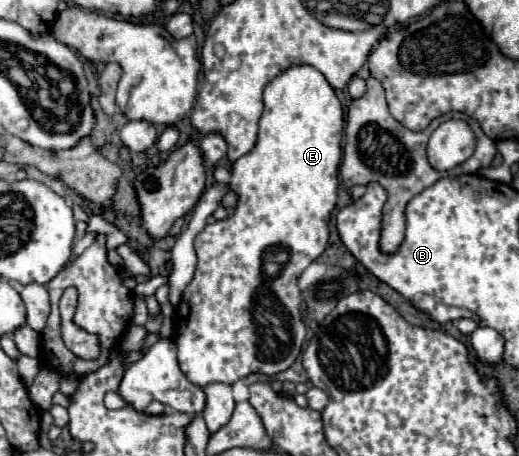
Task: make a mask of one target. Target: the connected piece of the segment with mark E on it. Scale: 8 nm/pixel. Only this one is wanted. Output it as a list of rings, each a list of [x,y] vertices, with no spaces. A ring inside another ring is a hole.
[[[292,65],[290,69],[282,71],[278,77],[274,77],[274,81],[270,81],[264,89],[264,113],[260,117],[260,129],[258,129],[258,139],[256,145],[250,153],[242,155],[238,161],[234,161],[228,167],[216,167],[214,169],[214,181],[228,185],[236,195],[238,195],[238,205],[234,209],[234,213],[222,221],[216,221],[212,225],[206,225],[202,233],[198,233],[194,249],[198,255],[198,265],[196,265],[196,273],[192,283],[186,287],[182,301],[174,313],[174,341],[178,345],[178,365],[182,369],[182,373],[186,375],[188,381],[192,381],[194,385],[208,385],[208,383],[234,383],[240,377],[246,377],[250,373],[264,373],[264,375],[276,375],[280,371],[286,371],[296,357],[302,351],[302,343],[306,337],[306,329],[304,323],[300,319],[300,289],[298,289],[298,277],[300,273],[312,263],[316,261],[322,251],[328,245],[328,221],[330,221],[330,213],[336,207],[336,199],[338,199],[338,165],[340,165],[340,157],[342,157],[342,129],[344,129],[344,111],[342,111],[342,103],[336,97],[334,89],[330,87],[330,83],[326,81],[326,77],[322,77],[322,73],[318,73],[318,69],[314,69],[312,65]]]

